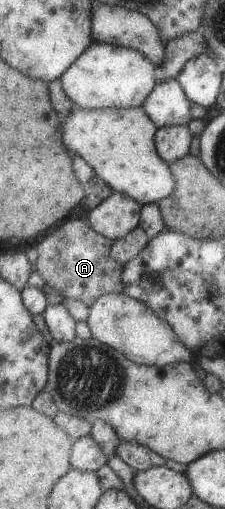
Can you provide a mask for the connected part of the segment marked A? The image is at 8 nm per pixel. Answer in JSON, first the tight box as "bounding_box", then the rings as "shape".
{"bounding_box":[35,219,122,307],"shape":[[[69,219],[59,229],[36,244],[35,269],[44,283],[53,287],[61,297],[77,299],[89,307],[104,293],[122,292],[122,264],[111,259],[109,248],[112,241],[90,228],[87,221]]]}

